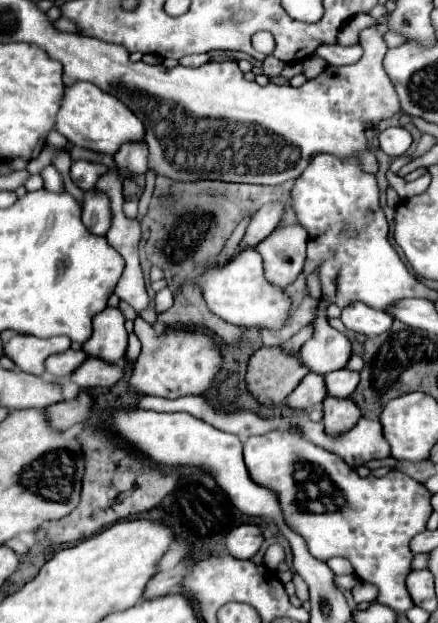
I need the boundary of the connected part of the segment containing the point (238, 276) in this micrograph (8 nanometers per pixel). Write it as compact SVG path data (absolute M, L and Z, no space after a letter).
M253 248L237 252L227 266L211 268L199 280L209 310L227 320L229 324L241 328L281 330L289 318L291 298L279 286L267 282L267 278L263 276L263 260Z

